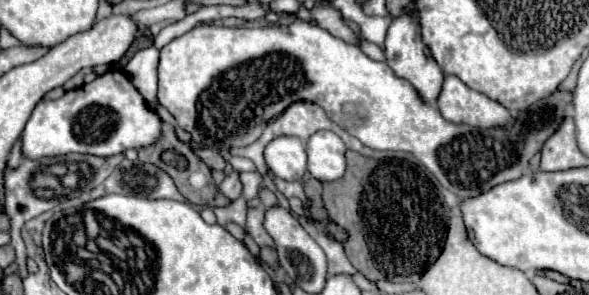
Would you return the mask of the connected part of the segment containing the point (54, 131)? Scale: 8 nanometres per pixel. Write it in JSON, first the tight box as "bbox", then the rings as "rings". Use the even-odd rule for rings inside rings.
{"bbox":[22,71,162,159],"rings":[[[108,71],[98,75],[92,83],[66,91],[60,99],[42,99],[32,111],[30,121],[22,133],[22,157],[42,159],[68,153],[88,153],[98,157],[112,157],[126,149],[146,147],[162,133],[158,115],[148,109],[144,97],[130,83],[122,71]]]}

